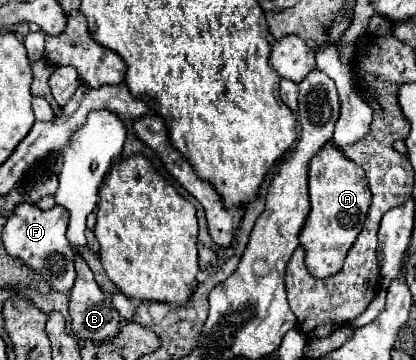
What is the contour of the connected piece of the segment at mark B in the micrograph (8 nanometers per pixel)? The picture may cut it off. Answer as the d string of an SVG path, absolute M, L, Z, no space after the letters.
M74 255L74 267L76 267L76 283L70 291L70 317L72 317L72 331L76 333L78 339L92 341L92 343L104 343L110 341L114 335L120 333L122 329L122 317L114 309L112 301L108 295L98 287L94 281L94 275L90 267L84 263L80 255Z

